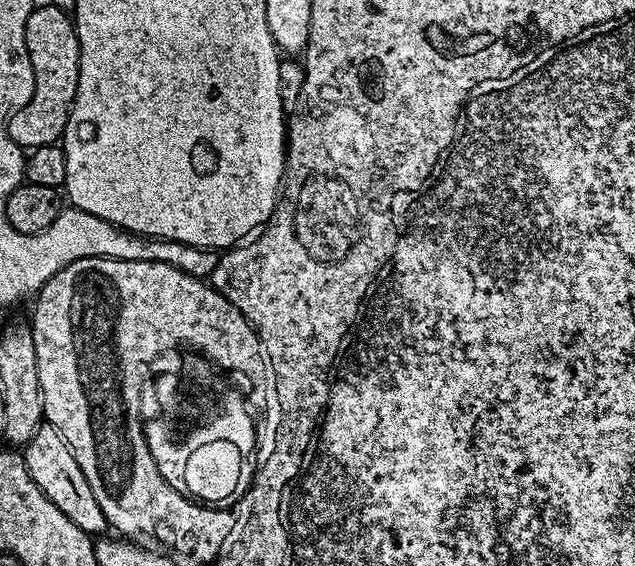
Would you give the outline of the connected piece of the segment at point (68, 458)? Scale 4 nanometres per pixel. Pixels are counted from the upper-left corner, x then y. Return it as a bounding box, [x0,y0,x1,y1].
[22,421,106,537]

